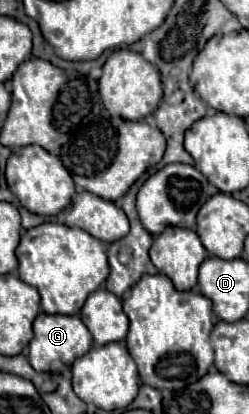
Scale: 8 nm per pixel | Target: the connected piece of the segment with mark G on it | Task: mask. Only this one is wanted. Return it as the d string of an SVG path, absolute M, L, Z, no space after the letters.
M39 313L33 321L33 339L29 343L29 363L35 371L53 373L53 371L69 371L73 361L85 355L93 345L93 337L89 329L77 315L47 315Z

